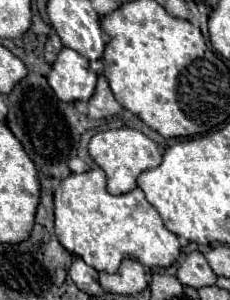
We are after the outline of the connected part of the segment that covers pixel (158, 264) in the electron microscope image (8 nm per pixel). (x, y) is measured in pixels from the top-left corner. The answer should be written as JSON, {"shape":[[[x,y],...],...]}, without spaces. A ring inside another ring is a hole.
{"shape":[[[100,167],[86,173],[72,173],[62,181],[54,195],[54,228],[58,241],[72,255],[82,257],[90,267],[116,273],[120,261],[130,257],[150,269],[170,267],[180,255],[180,243],[174,233],[164,227],[158,211],[146,201],[142,189],[126,195],[110,195],[106,191],[106,175]]]}

